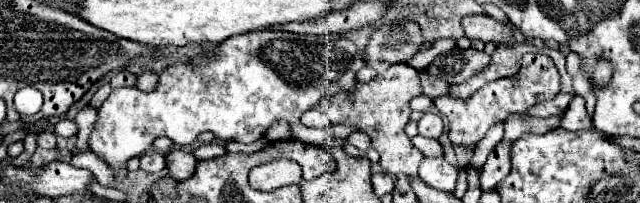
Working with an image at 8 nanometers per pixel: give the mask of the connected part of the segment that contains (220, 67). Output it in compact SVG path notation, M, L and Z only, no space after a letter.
M257 30L241 36L231 36L221 42L215 50L201 50L189 62L173 64L163 68L159 74L157 88L151 92L143 92L137 86L121 86L113 88L109 98L97 110L97 120L93 132L89 136L89 150L101 158L107 166L115 170L125 170L127 160L133 156L141 156L147 152L155 138L167 136L179 146L193 144L199 134L211 132L215 138L229 142L251 144L265 136L265 132L277 122L285 120L291 128L295 128L301 116L317 108L325 96L337 92L353 92L357 86L355 74L365 66L365 52L361 52L353 40L347 36L309 36L309 34L293 34L281 30Z

